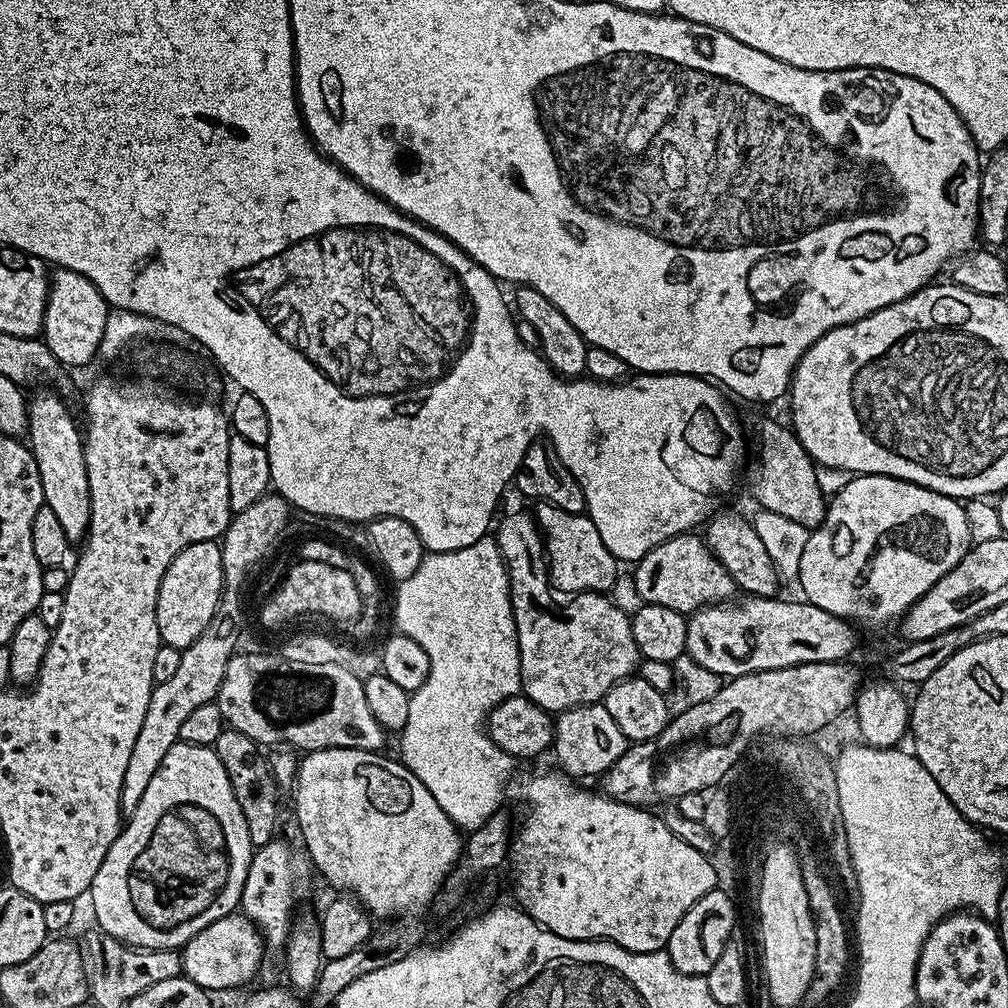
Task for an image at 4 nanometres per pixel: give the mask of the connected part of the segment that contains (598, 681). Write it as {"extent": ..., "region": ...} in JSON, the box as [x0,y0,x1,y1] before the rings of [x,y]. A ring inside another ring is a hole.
{"extent":[494,512,642,714],"region":[[[512,512],[500,525],[495,525],[494,539],[508,571],[512,599],[512,617],[518,634],[520,651],[520,687],[523,695],[547,712],[559,714],[567,708],[598,704],[619,680],[629,679],[637,671],[642,657],[632,637],[632,621],[599,592],[563,592],[548,577],[548,558],[544,554],[544,537],[535,519],[524,512]]]}

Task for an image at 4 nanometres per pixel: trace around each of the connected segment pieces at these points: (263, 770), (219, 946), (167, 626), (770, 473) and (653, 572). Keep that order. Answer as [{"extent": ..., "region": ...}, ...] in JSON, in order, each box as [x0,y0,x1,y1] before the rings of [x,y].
[{"extent":[214,727,282,849],"region":[[[225,727],[224,732],[218,734],[214,747],[218,754],[218,762],[226,766],[226,778],[230,778],[234,798],[238,798],[242,818],[246,818],[246,834],[250,834],[253,849],[266,846],[266,842],[277,839],[278,836],[276,827],[280,824],[282,792],[272,773],[269,757],[267,755],[264,757],[265,749],[257,744],[254,738],[229,727]]]},{"extent":[180,911,266,993],"region":[[[239,911],[210,922],[206,930],[198,930],[194,938],[184,943],[180,952],[183,975],[202,986],[209,993],[224,992],[227,988],[240,988],[256,976],[266,953],[266,941],[256,924]]]},{"extent":[158,540,224,650],"region":[[[215,540],[206,542],[194,542],[170,562],[166,574],[160,583],[158,590],[158,634],[160,635],[161,644],[169,644],[175,648],[183,650],[206,630],[210,618],[214,618],[216,607],[220,605],[220,595],[224,593],[224,571],[222,570],[222,554],[220,553],[219,543]]]},{"extent":[750,420,828,530],"region":[[[766,420],[761,424],[758,434],[758,470],[750,480],[750,490],[763,511],[781,514],[809,530],[816,528],[824,520],[828,505],[817,473],[815,461],[809,458],[791,427],[774,420]]]},{"extent":[631,532,738,614],"region":[[[683,532],[680,536],[654,546],[654,550],[635,561],[634,568],[636,570],[631,575],[643,603],[670,606],[670,610],[685,614],[697,612],[709,604],[731,601],[735,597],[732,595],[738,592],[726,566],[722,566],[722,562],[708,549],[703,539],[692,532]]]}]

